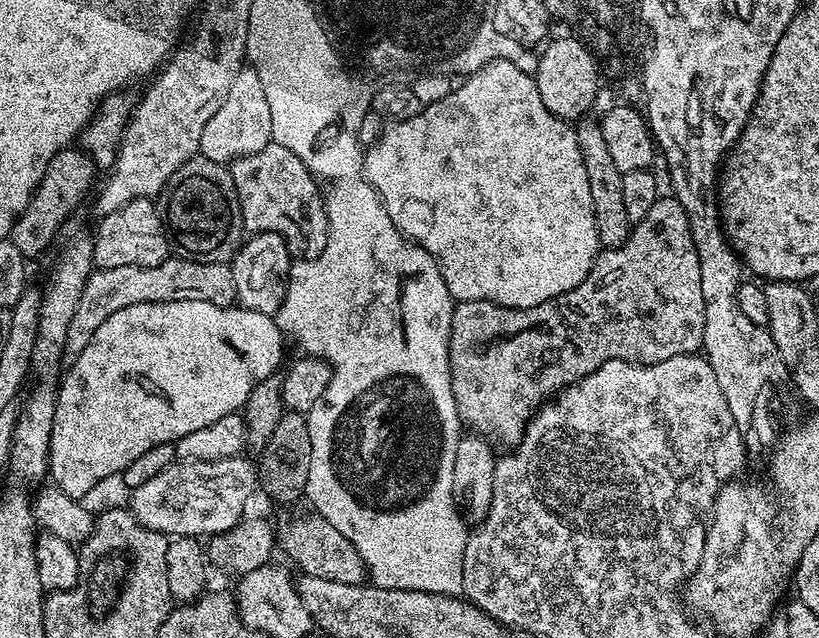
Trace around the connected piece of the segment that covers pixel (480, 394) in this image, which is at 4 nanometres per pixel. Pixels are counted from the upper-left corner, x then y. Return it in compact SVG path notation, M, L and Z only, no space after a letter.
M661 195L659 200L650 206L646 218L635 221L632 233L617 248L603 249L597 255L590 274L578 286L550 298L546 302L538 302L538 306L529 308L504 308L492 300L461 300L453 307L450 322L450 338L448 339L448 373L452 379L452 393L456 403L456 413L460 416L461 425L477 424L479 435L483 436L490 447L497 453L507 454L522 442L528 423L532 417L549 403L561 395L565 388L577 384L582 378L597 372L606 362L621 360L627 364L657 364L666 362L666 358L690 356L701 351L704 342L704 303L702 302L702 273L698 270L698 250L694 246L694 238L690 230L690 222L686 218L686 210L671 195Z

